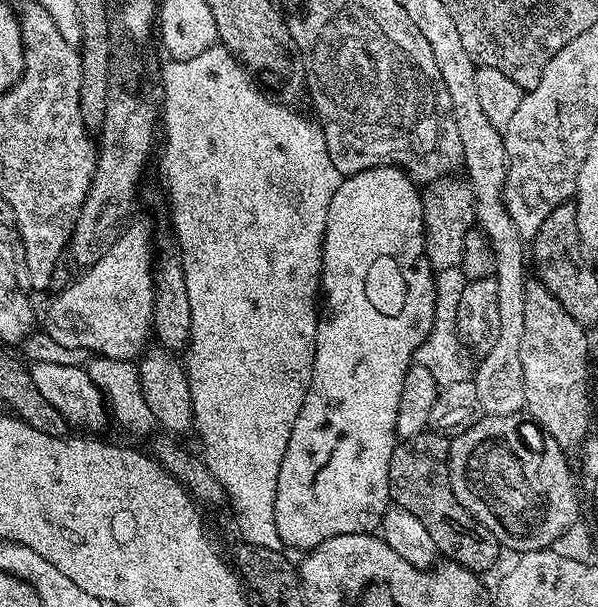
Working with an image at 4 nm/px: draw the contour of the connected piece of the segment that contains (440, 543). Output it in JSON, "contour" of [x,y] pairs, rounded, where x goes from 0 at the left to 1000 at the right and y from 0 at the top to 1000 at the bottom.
{"contour":[[[719,707],[662,728],[651,759],[654,819],[659,834],[677,837],[711,865],[711,878],[724,885],[724,898],[736,916],[773,928],[796,944],[809,944],[833,924],[838,903],[831,885],[824,885],[824,878],[818,878],[818,871],[811,871],[811,865],[804,865],[804,858],[793,855],[784,839],[764,825],[747,764],[753,745],[749,718]]]}

